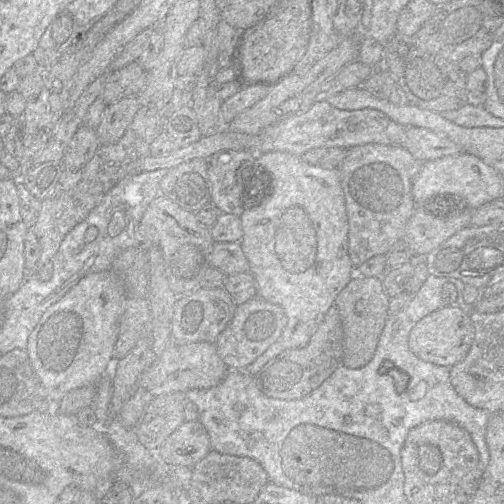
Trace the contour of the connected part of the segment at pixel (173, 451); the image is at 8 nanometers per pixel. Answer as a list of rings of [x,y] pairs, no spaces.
[[[195,420],[184,422],[160,447],[157,457],[168,465],[192,468],[211,451],[205,427]]]

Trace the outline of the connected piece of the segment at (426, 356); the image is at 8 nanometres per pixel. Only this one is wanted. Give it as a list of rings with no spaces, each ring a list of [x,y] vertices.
[[[457,305],[444,306],[421,319],[409,334],[409,348],[421,360],[452,367],[468,354],[475,338],[469,314]]]

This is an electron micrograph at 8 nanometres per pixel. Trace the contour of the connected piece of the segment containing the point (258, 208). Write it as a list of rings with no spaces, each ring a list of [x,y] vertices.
[[[266,152],[258,157],[271,176],[267,197],[240,216],[243,228],[241,245],[249,261],[249,271],[254,276],[258,295],[280,306],[287,317],[287,325],[279,341],[285,349],[306,346],[328,310],[334,305],[338,294],[349,284],[356,268],[348,254],[349,223],[345,197],[340,181],[340,169],[324,169],[311,165],[286,152]]]

